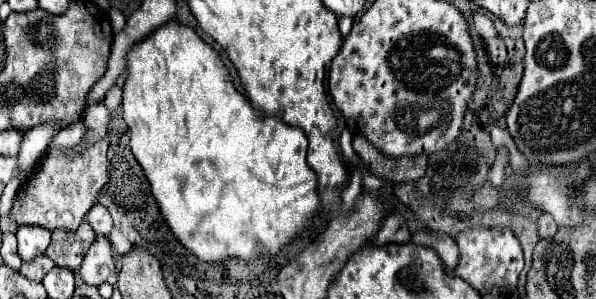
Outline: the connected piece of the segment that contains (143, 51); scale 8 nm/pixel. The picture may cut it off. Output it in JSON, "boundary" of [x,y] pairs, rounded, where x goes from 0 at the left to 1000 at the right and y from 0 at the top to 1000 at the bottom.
{"boundary":[[[294,70],[277,77],[263,104],[257,104],[247,130],[230,144],[216,184],[213,184],[213,278],[206,291],[206,398],[216,418],[220,438],[220,505],[233,552],[240,559],[240,579],[250,605],[253,645],[267,686],[267,706],[284,753],[287,779],[294,799],[320,833],[337,873],[344,880],[367,880],[388,860],[421,873],[431,860],[455,860],[465,853],[482,813],[488,813],[498,786],[505,786],[512,766],[525,753],[525,732],[539,706],[539,659],[532,645],[532,585],[529,572],[515,552],[515,458],[505,431],[478,418],[468,391],[461,385],[441,385],[435,378],[414,324],[408,324],[394,291],[384,258],[384,237],[378,231],[374,204],[367,184],[357,171],[354,151],[347,151],[320,90],[300,84]]]}

